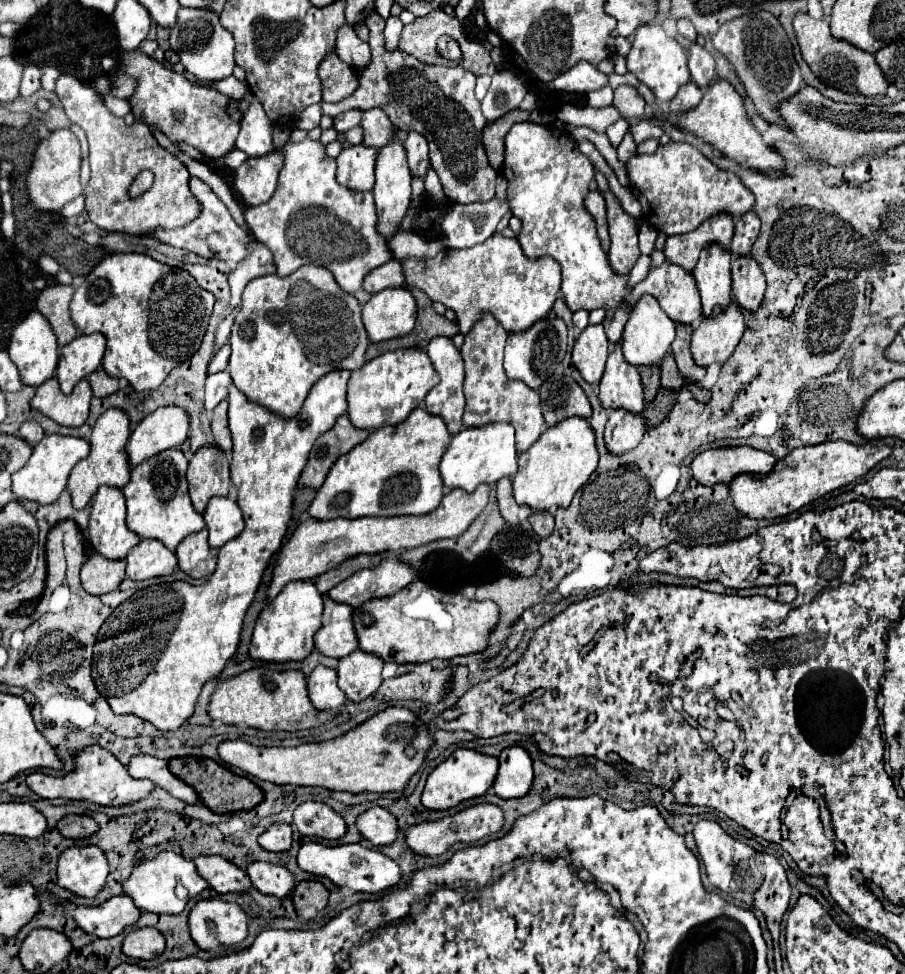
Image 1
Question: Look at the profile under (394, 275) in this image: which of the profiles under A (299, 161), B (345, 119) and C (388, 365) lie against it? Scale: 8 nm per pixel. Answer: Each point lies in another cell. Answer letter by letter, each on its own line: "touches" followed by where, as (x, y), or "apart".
A: touches (374, 269)
B: apart
C: apart

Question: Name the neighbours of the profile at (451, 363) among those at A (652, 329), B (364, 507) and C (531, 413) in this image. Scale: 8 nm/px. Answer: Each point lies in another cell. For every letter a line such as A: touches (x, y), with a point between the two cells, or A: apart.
A: apart
B: touches (439, 417)
C: touches (462, 388)

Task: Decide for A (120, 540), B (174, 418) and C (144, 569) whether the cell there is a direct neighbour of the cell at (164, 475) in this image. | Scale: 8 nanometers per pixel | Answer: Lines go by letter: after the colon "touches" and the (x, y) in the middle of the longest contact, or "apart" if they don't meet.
A: touches (126, 516)
B: touches (155, 455)
C: touches (159, 541)

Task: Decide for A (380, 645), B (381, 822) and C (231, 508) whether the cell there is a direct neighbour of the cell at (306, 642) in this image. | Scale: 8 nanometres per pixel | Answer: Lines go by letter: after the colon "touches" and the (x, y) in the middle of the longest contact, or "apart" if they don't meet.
A: apart
B: apart
C: apart

